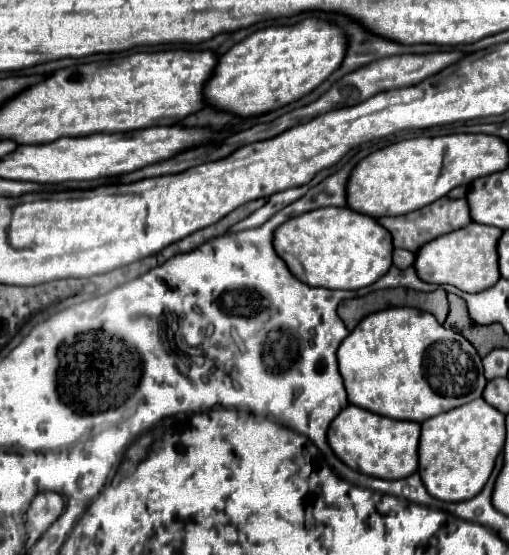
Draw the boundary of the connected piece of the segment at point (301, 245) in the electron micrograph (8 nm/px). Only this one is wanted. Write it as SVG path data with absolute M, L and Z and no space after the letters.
M322 207L292 217L280 225L274 233L274 249L286 261L288 269L306 285L326 289L362 289L388 273L392 267L394 245L390 241L390 233L386 233L386 229L382 229L374 217L352 211L350 207Z

